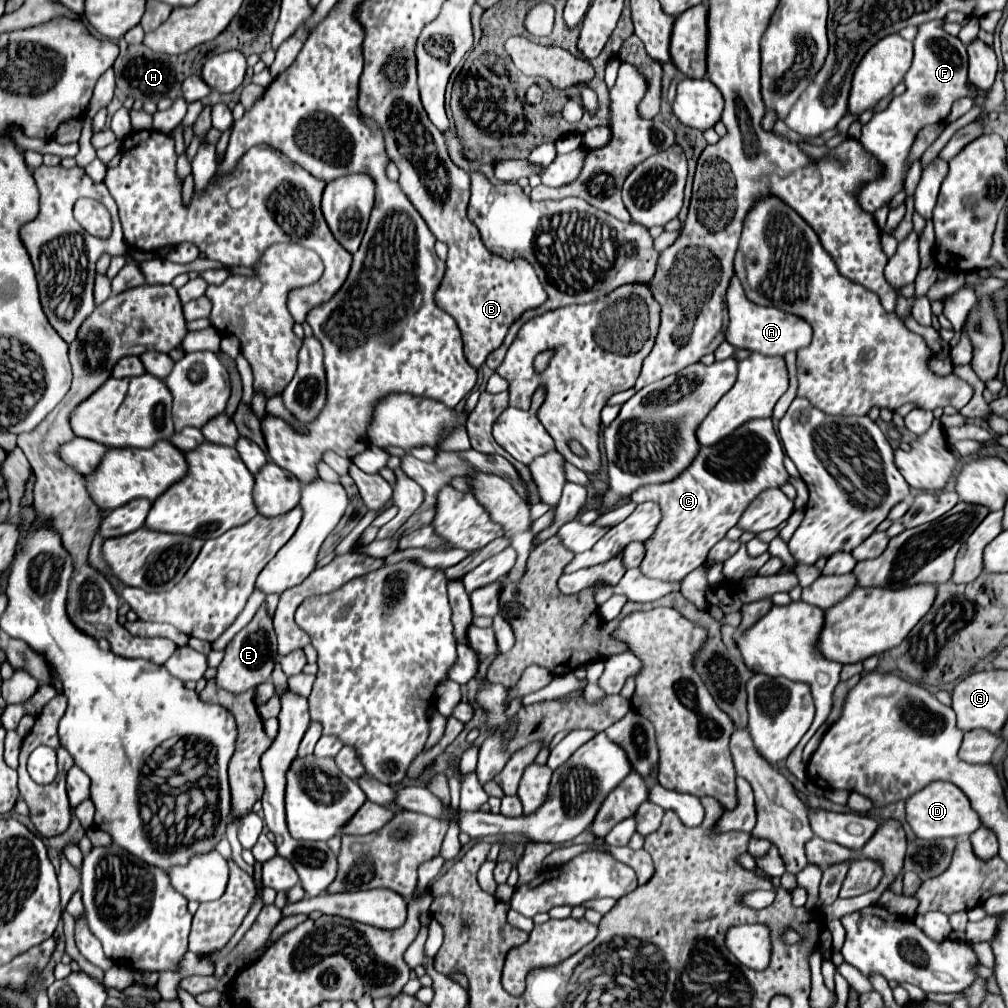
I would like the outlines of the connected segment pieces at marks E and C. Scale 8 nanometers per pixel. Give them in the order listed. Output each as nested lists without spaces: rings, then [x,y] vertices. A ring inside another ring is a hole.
[[[266,602],[258,608],[254,618],[228,642],[224,650],[224,660],[218,666],[216,674],[216,686],[232,692],[232,694],[242,694],[244,690],[252,690],[254,686],[266,682],[276,666],[278,658],[278,642],[276,642],[276,632],[272,626],[272,616],[268,614]]]
[[[754,418],[748,424],[744,424],[742,428],[734,430],[732,438],[732,448],[738,448],[740,452],[744,452],[744,456],[738,458],[738,462],[724,462],[724,440],[718,442],[716,446],[710,448],[702,448],[698,452],[698,456],[694,458],[692,466],[688,466],[688,470],[684,470],[678,478],[674,478],[672,482],[664,482],[664,484],[650,484],[650,486],[642,486],[640,490],[636,490],[630,500],[632,502],[644,502],[644,500],[654,500],[658,502],[660,510],[662,510],[662,520],[656,526],[654,534],[644,542],[646,554],[644,560],[640,564],[640,570],[644,576],[648,578],[658,578],[662,582],[682,582],[682,578],[686,574],[690,574],[692,570],[696,570],[698,566],[702,566],[706,562],[708,550],[724,538],[724,534],[738,522],[740,514],[744,512],[744,508],[766,488],[776,488],[780,484],[786,484],[788,472],[784,468],[784,450],[780,444],[778,434],[774,432],[772,420],[770,418]]]

